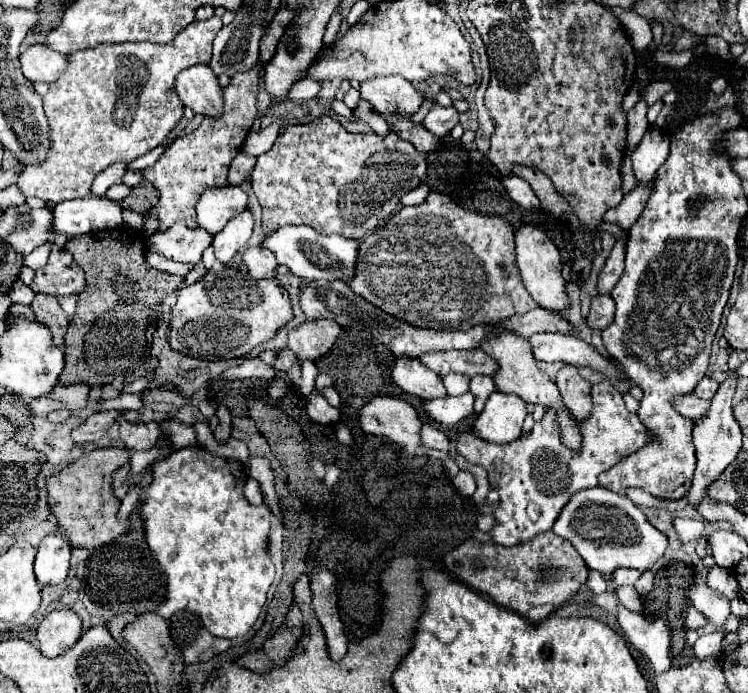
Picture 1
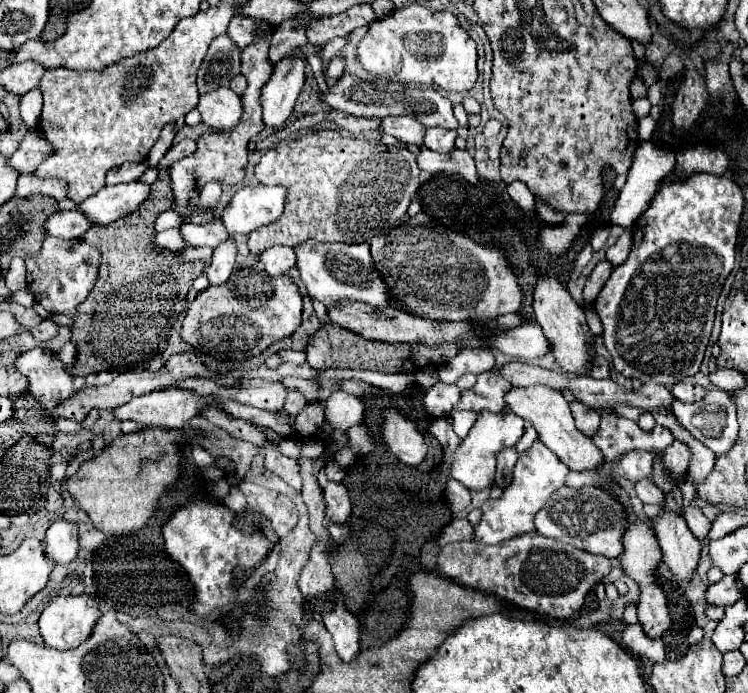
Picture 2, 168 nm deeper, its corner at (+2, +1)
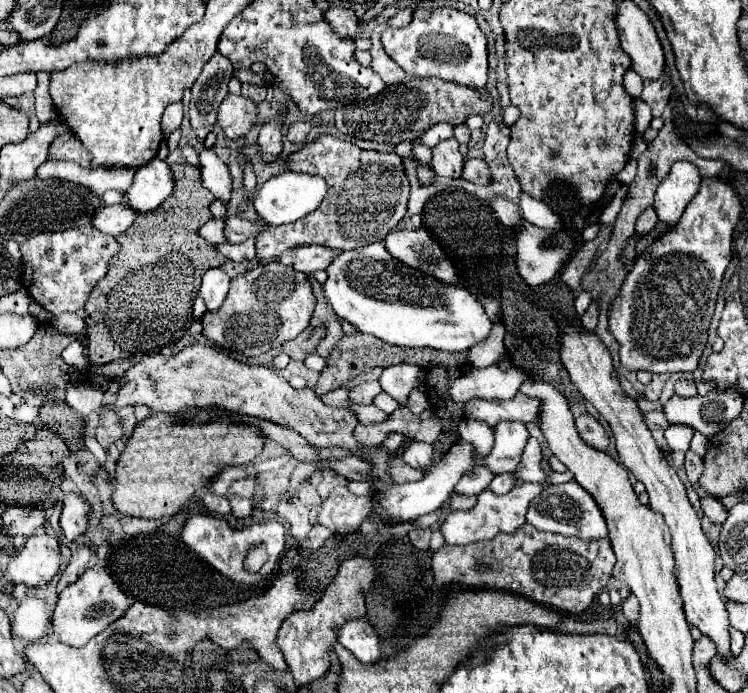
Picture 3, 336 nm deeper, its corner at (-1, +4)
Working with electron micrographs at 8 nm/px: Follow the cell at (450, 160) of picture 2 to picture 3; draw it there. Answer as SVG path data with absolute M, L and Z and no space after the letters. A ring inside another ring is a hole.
M466 160L466 168L464 168L462 178L470 180L474 184L482 184L482 186L488 186L492 182L490 180L490 168L484 160Z

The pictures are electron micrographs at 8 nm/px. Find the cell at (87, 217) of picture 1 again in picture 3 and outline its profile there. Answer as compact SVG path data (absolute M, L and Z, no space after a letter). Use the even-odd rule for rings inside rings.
M154 158L150 164L144 164L136 170L134 184L126 190L126 198L132 208L140 212L156 210L174 190L174 174L170 166Z

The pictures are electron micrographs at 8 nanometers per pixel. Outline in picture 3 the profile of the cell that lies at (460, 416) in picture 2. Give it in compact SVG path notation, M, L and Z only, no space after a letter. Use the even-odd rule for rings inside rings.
M466 418L460 422L458 426L458 432L460 432L460 438L464 442L472 442L474 444L474 454L478 456L488 456L492 446L494 446L494 432L488 424L484 422L478 422L474 418Z

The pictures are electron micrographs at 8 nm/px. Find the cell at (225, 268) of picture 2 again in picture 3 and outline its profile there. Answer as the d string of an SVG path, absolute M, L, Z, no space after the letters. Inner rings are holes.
M212 268L210 272L204 274L202 286L200 286L200 296L204 298L208 312L216 312L222 306L226 294L228 294L228 284L230 284L230 278L224 274L222 268Z

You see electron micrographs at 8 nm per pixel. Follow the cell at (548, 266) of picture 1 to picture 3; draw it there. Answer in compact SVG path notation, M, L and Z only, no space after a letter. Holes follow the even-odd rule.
M566 328L566 334L562 336L562 352L560 352L562 364L566 366L572 382L582 392L582 396L600 412L600 416L610 424L616 440L616 450L620 456L620 462L646 486L646 492L650 496L650 508L660 512L670 526L672 532L672 550L676 558L676 576L680 584L680 594L684 600L684 610L688 624L698 628L704 636L708 636L716 644L716 656L722 660L728 660L732 656L730 652L730 622L726 614L726 604L720 598L714 582L714 548L706 540L702 528L700 528L700 516L692 508L686 488L682 480L676 474L676 468L664 458L662 450L654 442L642 412L634 398L630 398L618 380L618 374L612 366L612 358L606 350L606 346L588 330L580 328Z

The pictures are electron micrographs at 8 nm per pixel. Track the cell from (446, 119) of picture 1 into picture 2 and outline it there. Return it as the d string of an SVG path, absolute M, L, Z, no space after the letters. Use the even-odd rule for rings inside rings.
M427 127L425 131L425 145L433 151L447 153L455 147L455 137L457 133L453 129L443 129L443 127Z

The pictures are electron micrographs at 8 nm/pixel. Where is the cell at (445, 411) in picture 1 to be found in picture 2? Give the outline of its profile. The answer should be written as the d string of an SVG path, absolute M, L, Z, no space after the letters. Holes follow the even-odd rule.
M481 373L477 383L471 389L461 391L461 401L455 409L471 409L471 411L503 411L505 403L503 397L511 389L511 383L507 379L499 379L499 375Z

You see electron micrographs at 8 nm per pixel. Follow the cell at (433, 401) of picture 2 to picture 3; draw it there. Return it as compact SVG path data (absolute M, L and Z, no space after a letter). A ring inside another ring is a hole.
M498 364L486 368L472 368L470 374L460 376L450 386L454 402L468 402L474 398L482 400L512 400L524 382L520 368L500 370Z

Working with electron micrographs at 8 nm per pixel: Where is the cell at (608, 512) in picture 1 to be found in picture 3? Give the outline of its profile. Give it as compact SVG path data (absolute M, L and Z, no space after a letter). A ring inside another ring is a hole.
M576 480L544 488L530 502L528 512L526 512L526 522L538 530L544 530L544 532L578 536L584 540L606 538L606 522L602 520L602 512L598 512L598 504L594 504L594 498L588 496L588 492L582 486L578 486Z

